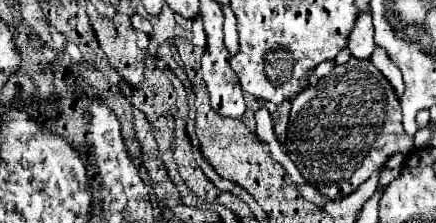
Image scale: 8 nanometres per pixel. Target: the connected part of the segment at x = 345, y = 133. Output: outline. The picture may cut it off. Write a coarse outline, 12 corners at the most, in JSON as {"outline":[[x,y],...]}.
{"outline":[[351,57],[291,101],[285,149],[341,199],[409,155],[401,101]]}

